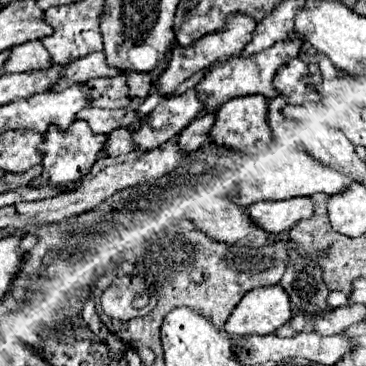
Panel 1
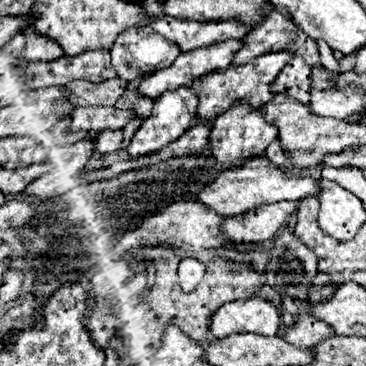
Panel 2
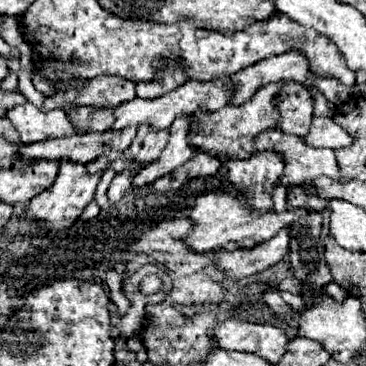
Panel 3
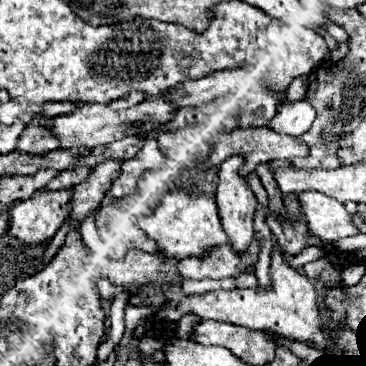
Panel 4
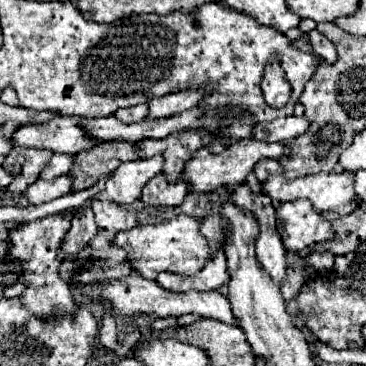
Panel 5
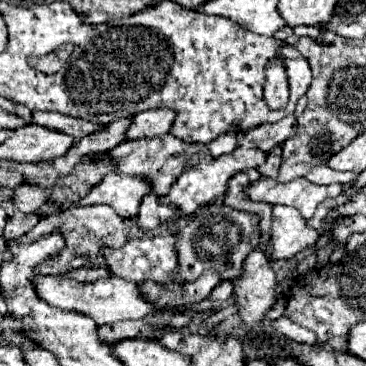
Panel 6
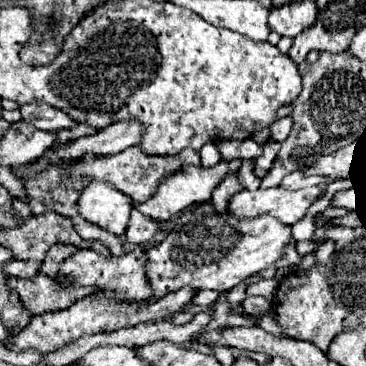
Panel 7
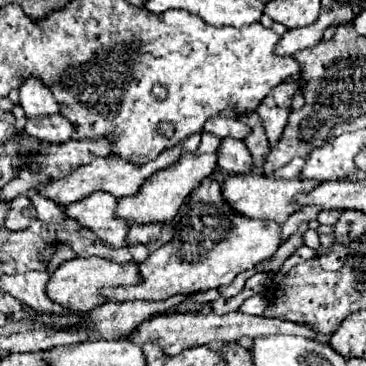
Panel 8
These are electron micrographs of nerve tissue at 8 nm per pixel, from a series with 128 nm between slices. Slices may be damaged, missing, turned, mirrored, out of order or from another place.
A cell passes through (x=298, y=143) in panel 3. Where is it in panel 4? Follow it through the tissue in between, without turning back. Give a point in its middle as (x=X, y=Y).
(x=259, y=145)

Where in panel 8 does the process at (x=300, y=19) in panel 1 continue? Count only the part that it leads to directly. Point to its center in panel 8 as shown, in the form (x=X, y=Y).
(x=234, y=8)

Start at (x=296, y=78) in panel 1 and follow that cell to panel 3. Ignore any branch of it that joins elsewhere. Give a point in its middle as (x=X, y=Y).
(x=293, y=102)

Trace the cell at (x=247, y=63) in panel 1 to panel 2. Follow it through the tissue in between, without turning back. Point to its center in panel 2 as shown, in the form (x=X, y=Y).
(x=251, y=83)

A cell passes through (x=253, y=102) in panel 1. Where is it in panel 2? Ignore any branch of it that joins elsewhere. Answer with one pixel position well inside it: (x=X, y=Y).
(x=240, y=133)

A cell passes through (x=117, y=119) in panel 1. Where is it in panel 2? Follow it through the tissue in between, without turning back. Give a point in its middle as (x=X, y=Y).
(x=95, y=119)

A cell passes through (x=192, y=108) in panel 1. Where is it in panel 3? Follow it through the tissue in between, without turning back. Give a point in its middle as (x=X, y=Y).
(x=176, y=153)

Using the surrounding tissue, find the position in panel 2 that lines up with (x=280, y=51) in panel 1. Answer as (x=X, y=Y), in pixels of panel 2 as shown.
(x=290, y=44)

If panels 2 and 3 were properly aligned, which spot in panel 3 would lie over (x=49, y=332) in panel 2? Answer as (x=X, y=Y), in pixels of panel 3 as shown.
(x=51, y=327)

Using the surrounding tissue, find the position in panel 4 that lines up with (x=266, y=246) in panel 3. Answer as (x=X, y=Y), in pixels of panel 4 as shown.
(x=252, y=235)

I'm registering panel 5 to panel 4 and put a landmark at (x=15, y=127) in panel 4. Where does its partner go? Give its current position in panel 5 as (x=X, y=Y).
(x=21, y=124)

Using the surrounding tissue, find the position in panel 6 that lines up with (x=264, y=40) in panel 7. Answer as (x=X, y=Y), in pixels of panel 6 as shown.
(x=267, y=34)

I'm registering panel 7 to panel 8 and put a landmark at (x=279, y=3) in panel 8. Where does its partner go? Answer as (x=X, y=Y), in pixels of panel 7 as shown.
(x=277, y=18)

